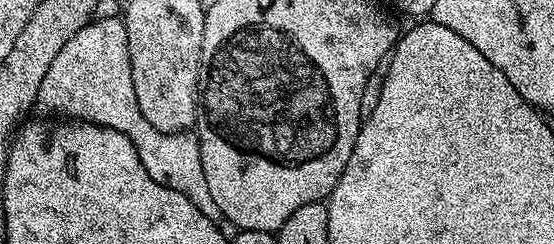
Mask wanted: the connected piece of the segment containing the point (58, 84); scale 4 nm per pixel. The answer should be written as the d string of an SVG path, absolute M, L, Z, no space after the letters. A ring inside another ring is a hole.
M119 16L92 19L91 23L73 34L65 46L61 46L57 58L53 58L53 66L49 66L49 74L45 74L45 82L41 82L38 103L44 104L51 112L71 111L72 117L90 120L92 124L125 134L133 142L141 158L141 166L145 166L155 182L185 194L185 198L189 198L205 218L216 222L223 220L205 182L198 139L176 138L172 133L157 130L157 126L149 126L149 122L145 122L141 106L137 106L137 90L133 90L127 27Z

